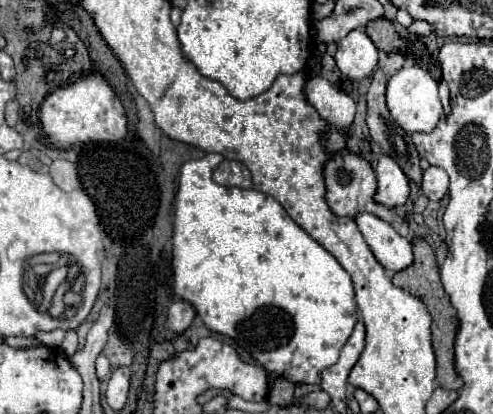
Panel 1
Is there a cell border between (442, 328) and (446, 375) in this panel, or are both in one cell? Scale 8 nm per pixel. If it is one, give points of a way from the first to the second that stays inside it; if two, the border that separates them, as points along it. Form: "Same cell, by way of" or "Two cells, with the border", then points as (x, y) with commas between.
Same cell, by way of (443, 351)

